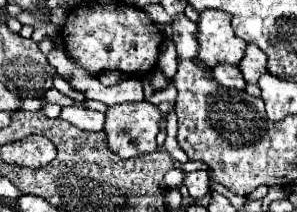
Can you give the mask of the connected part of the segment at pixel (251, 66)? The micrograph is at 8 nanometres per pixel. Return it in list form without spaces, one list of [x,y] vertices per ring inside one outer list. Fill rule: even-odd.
[[[248,45],[246,47],[246,55],[244,59],[238,63],[242,77],[246,83],[258,83],[260,75],[266,73],[266,55],[256,47],[256,45]]]

